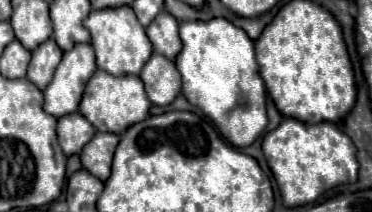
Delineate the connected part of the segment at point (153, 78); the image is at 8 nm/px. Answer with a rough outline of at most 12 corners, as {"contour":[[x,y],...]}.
{"contour":[[157,52],[139,78],[149,100],[171,104],[181,92],[175,64]]}

